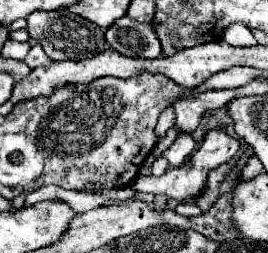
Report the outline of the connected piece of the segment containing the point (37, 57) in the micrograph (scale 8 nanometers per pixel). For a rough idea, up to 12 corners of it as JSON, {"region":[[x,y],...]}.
{"region":[[34,45],[24,63],[34,69],[40,65],[50,65],[40,45]]}

